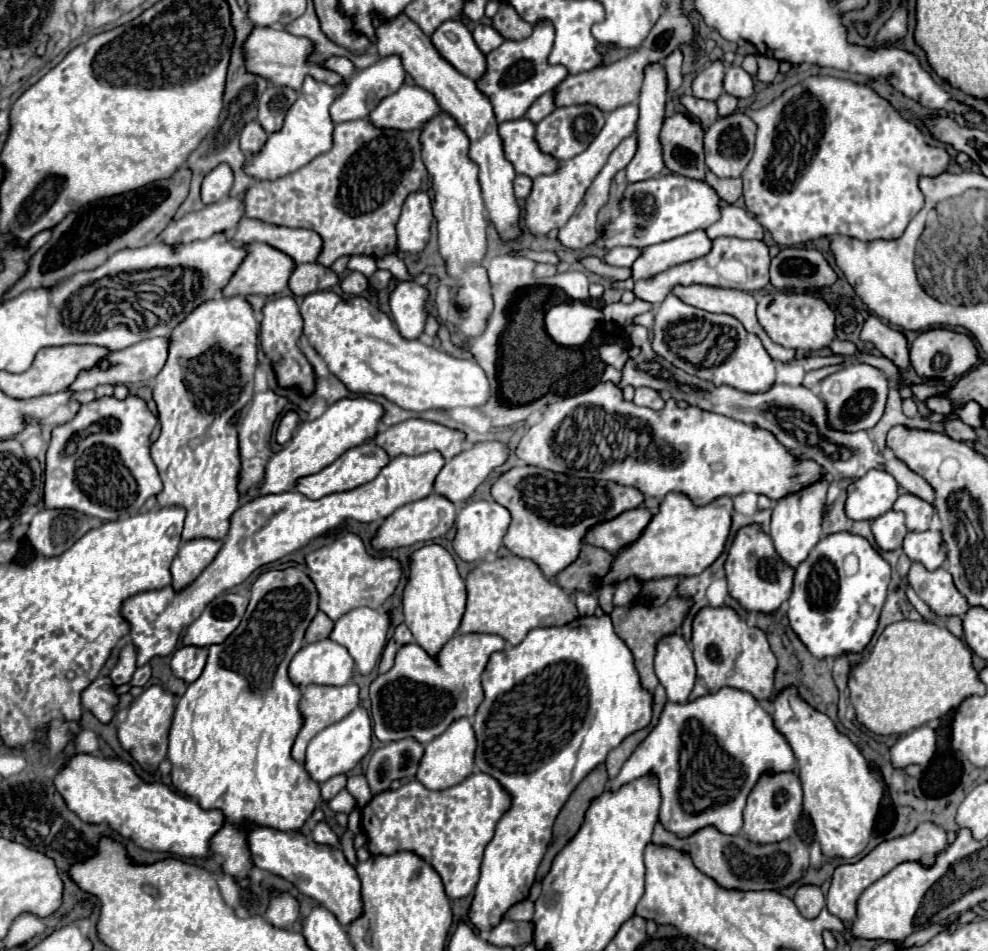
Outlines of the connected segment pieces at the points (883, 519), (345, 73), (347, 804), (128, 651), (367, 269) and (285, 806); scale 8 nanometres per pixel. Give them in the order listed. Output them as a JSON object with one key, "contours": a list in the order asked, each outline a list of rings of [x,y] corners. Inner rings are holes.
{"contours":[[[[889,510],[871,522],[871,530],[873,530],[875,542],[881,550],[897,550],[897,548],[901,548],[903,538],[907,534],[905,514]]],[[[329,58],[329,60],[325,60],[323,64],[325,64],[329,70],[335,70],[337,74],[341,74],[345,80],[355,72],[353,64],[351,64],[347,58]]],[[[341,790],[335,798],[329,800],[329,808],[331,808],[333,812],[345,812],[345,814],[351,814],[353,810],[359,808],[359,804],[357,804],[357,800],[355,800],[347,790]]],[[[125,644],[125,646],[121,648],[119,662],[117,662],[117,666],[111,670],[109,678],[113,680],[115,686],[129,684],[135,670],[137,670],[137,666],[135,666],[135,648],[133,648],[133,644]]],[[[365,255],[352,256],[347,269],[359,271],[369,278],[377,270],[376,260],[373,257]]],[[[287,568],[287,570],[269,570],[269,572],[261,574],[261,578],[257,578],[253,588],[251,588],[251,600],[249,600],[247,612],[245,612],[239,628],[223,644],[217,644],[217,646],[209,648],[209,658],[207,658],[207,666],[205,666],[203,674],[199,676],[199,680],[191,682],[187,686],[187,692],[179,698],[177,708],[175,708],[173,726],[171,726],[171,732],[169,732],[169,754],[167,754],[167,760],[173,764],[173,770],[171,770],[173,786],[179,792],[183,792],[185,796],[195,796],[195,800],[197,800],[197,804],[201,804],[201,808],[205,808],[205,810],[217,808],[217,810],[225,812],[225,816],[229,816],[229,820],[233,820],[233,824],[225,824],[225,828],[221,828],[221,832],[217,832],[217,836],[213,836],[209,848],[213,848],[213,854],[223,858],[221,870],[225,874],[231,874],[235,880],[245,880],[249,870],[253,868],[253,864],[249,864],[249,848],[245,848],[245,832],[241,832],[241,824],[245,824],[245,820],[249,820],[249,824],[265,824],[267,828],[277,828],[281,832],[295,832],[307,822],[307,818],[313,814],[313,810],[317,808],[317,804],[321,800],[319,798],[319,786],[313,780],[309,780],[305,768],[291,758],[291,746],[295,742],[295,736],[297,736],[299,728],[303,726],[303,718],[299,714],[301,690],[295,684],[291,684],[291,680],[287,676],[287,664],[291,662],[293,654],[303,646],[305,628],[309,626],[309,622],[313,620],[317,610],[319,610],[317,608],[317,590],[303,570]]]]}

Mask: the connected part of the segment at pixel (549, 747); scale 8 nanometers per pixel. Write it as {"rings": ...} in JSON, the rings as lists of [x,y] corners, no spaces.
{"rings":[[[607,614],[601,618],[577,618],[565,626],[531,630],[521,644],[495,652],[481,680],[485,698],[473,716],[477,738],[475,766],[493,776],[511,796],[511,806],[497,822],[495,836],[485,848],[481,878],[467,912],[469,922],[479,932],[491,932],[513,904],[529,898],[537,866],[551,840],[551,826],[575,786],[597,764],[605,762],[605,756],[625,736],[651,722],[651,694],[641,688],[631,650],[615,634]]]}

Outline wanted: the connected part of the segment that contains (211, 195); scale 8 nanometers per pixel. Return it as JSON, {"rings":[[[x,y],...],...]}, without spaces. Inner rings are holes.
{"rings":[[[219,164],[213,172],[209,172],[203,178],[203,184],[201,184],[201,200],[203,200],[203,204],[213,204],[213,202],[223,200],[229,194],[231,184],[233,184],[231,168],[227,164]]]}

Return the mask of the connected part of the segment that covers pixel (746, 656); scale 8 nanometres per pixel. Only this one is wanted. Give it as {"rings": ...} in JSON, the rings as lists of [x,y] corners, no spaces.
{"rings":[[[719,606],[719,608],[701,608],[695,618],[693,618],[693,658],[697,664],[697,680],[695,680],[695,688],[691,692],[691,700],[709,694],[709,692],[717,692],[723,686],[733,686],[745,692],[751,692],[757,700],[769,700],[773,694],[773,676],[775,676],[775,668],[777,668],[777,660],[769,648],[767,636],[763,630],[747,626],[747,622],[729,606]]]}

